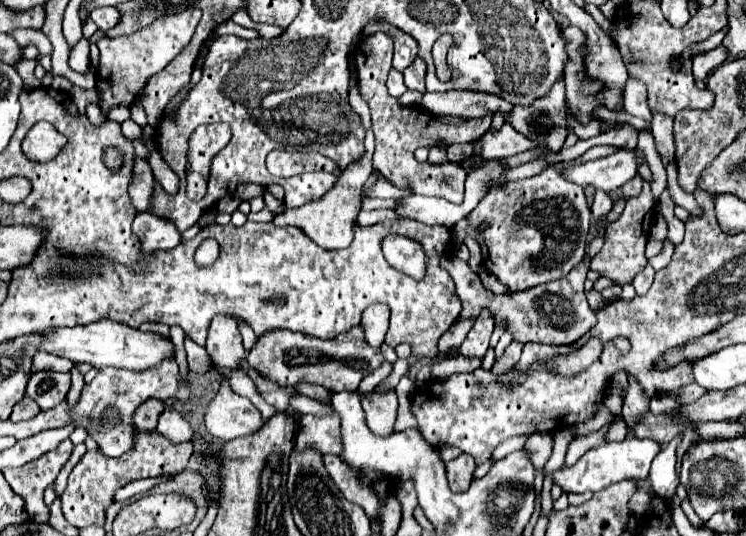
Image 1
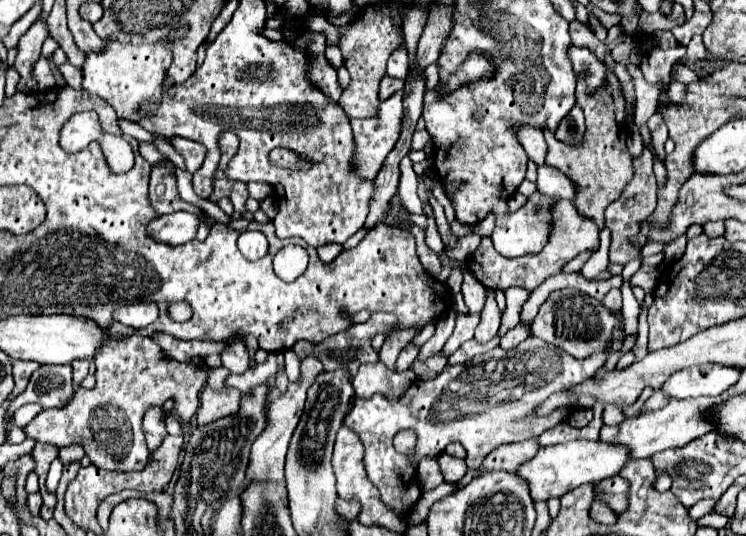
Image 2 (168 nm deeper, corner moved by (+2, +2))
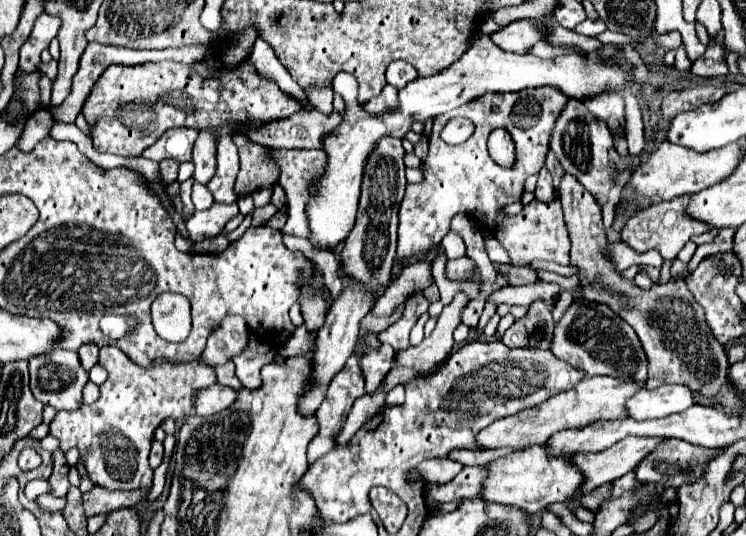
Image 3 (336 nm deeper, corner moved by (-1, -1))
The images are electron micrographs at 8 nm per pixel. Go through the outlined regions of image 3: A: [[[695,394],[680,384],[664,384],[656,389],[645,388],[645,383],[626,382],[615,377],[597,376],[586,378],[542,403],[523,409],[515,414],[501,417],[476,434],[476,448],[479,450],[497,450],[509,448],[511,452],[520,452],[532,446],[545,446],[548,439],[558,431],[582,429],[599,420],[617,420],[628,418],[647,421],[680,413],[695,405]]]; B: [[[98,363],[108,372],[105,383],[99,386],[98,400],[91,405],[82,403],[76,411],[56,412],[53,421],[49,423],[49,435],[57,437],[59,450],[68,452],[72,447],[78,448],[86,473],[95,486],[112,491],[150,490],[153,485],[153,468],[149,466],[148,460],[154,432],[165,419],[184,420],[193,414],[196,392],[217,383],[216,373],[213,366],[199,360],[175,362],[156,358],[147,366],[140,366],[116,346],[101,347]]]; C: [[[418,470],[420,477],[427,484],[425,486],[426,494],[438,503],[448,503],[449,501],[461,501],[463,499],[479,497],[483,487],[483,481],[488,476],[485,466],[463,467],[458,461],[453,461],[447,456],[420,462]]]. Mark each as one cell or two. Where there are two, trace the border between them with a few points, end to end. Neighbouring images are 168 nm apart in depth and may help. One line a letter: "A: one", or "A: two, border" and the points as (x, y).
A: two, border (644, 388), (637, 390), (624, 403), (627, 415)
B: one
C: two, border (463, 467), (447, 482), (427, 484)

